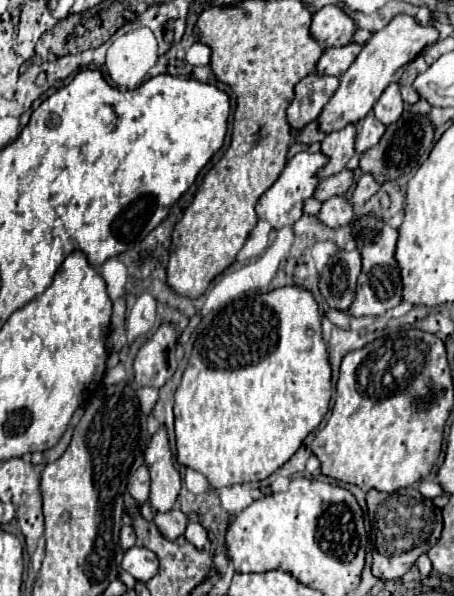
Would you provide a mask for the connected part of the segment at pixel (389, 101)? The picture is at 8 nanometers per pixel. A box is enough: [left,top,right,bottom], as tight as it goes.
[373,83,403,125]

